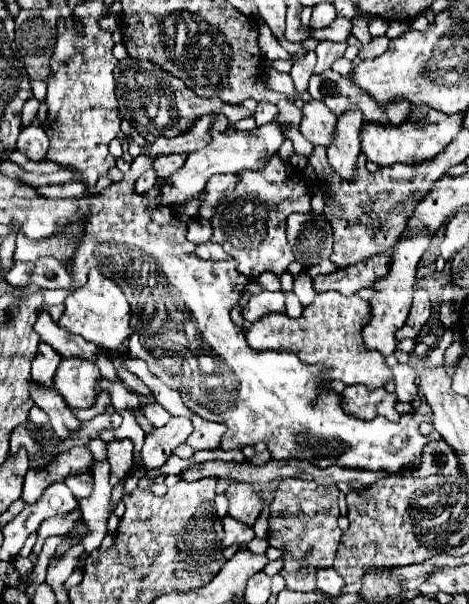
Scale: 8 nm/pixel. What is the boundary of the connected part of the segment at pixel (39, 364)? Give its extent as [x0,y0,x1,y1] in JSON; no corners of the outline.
[31,343,59,387]

